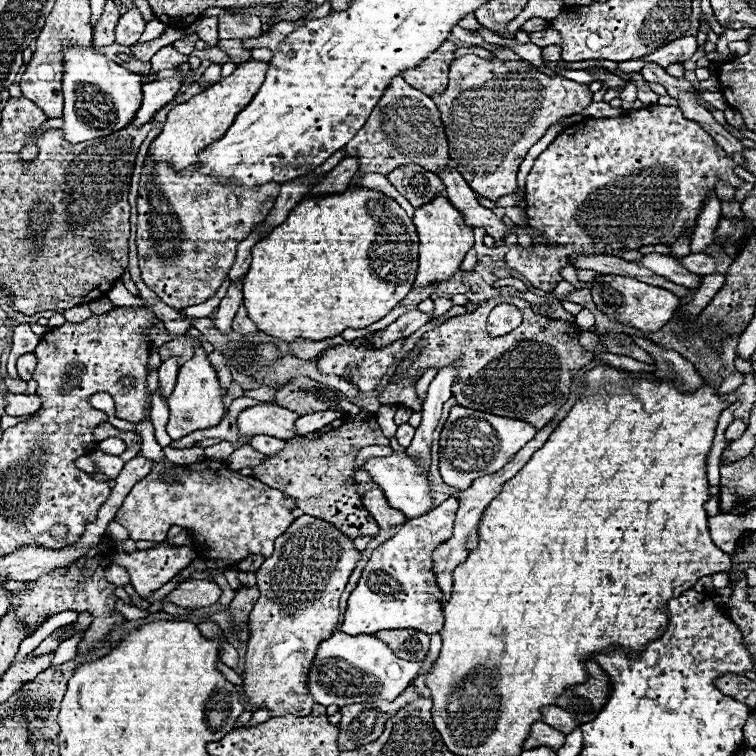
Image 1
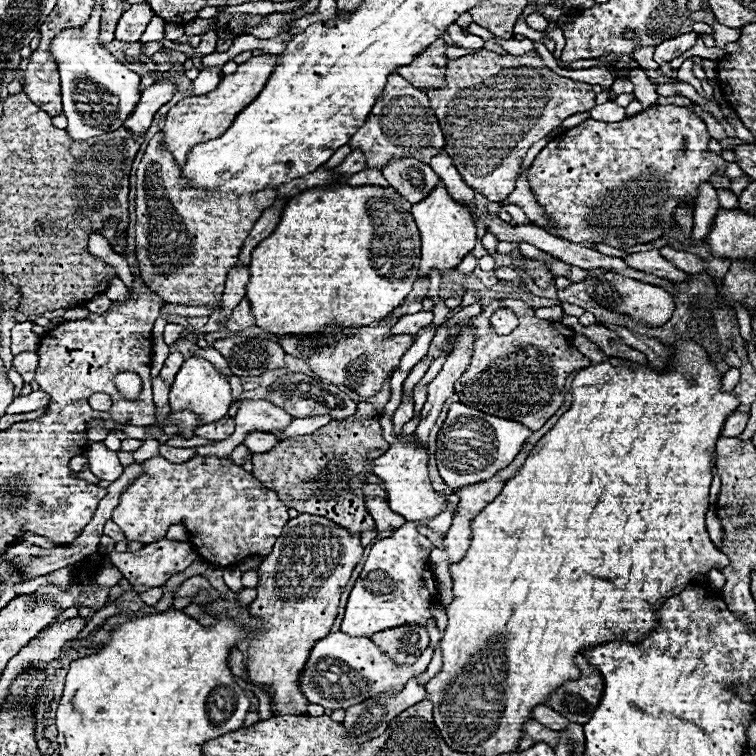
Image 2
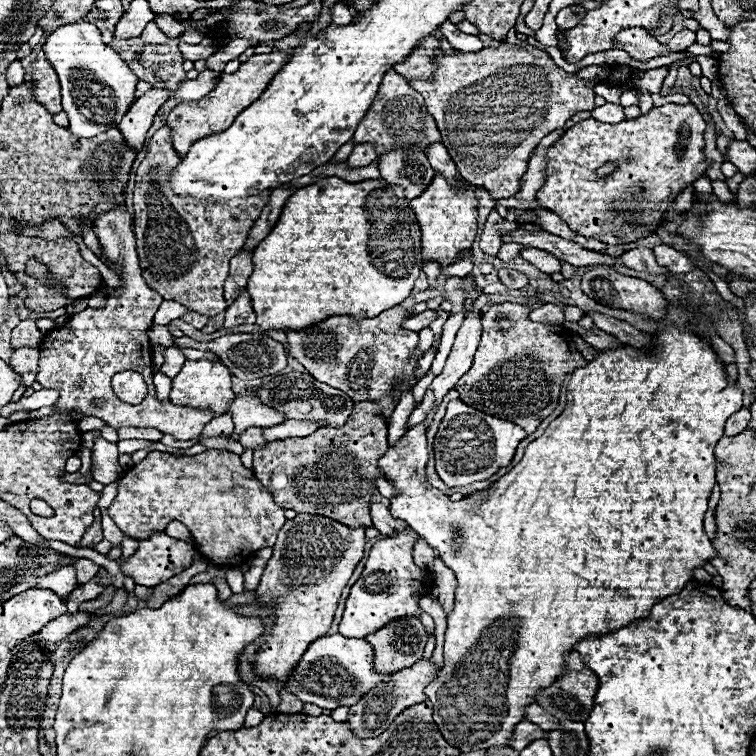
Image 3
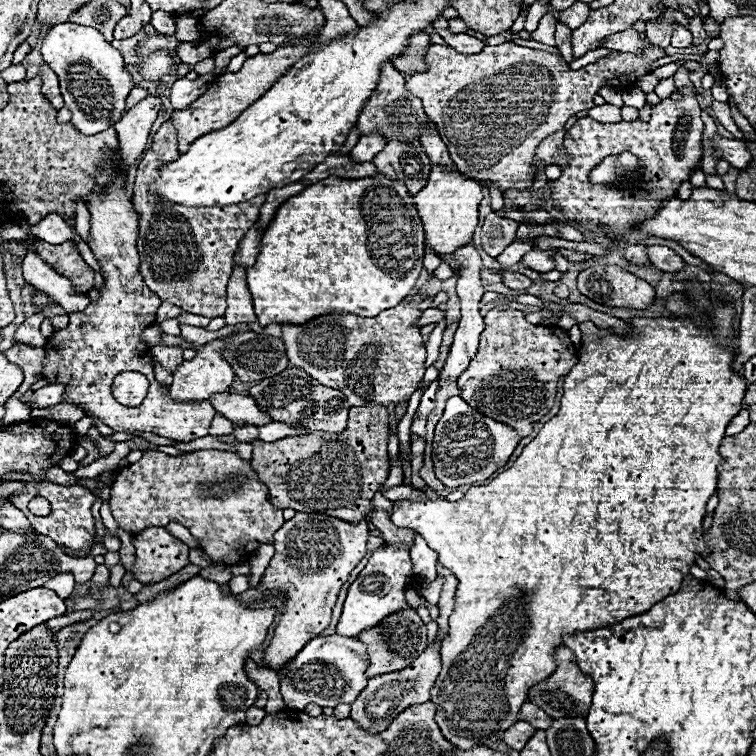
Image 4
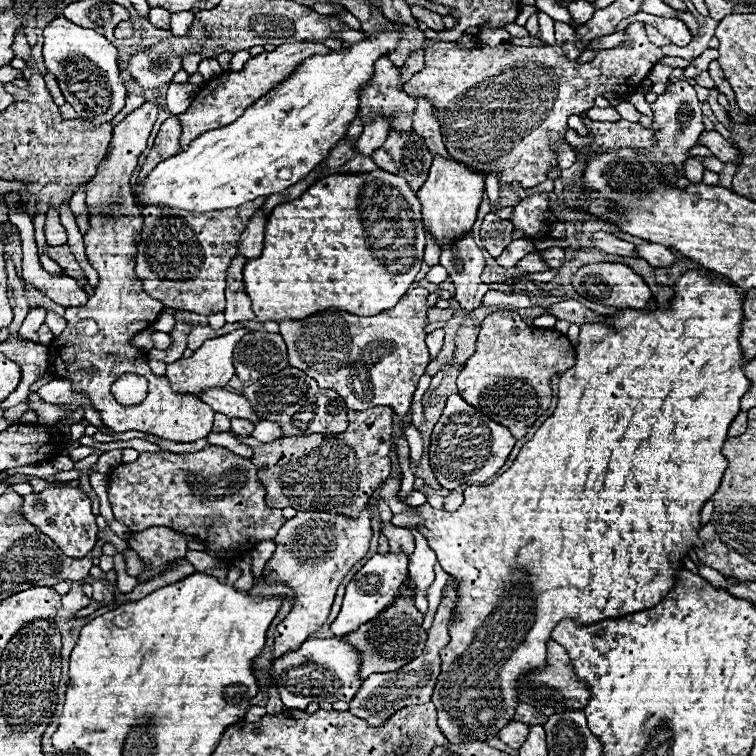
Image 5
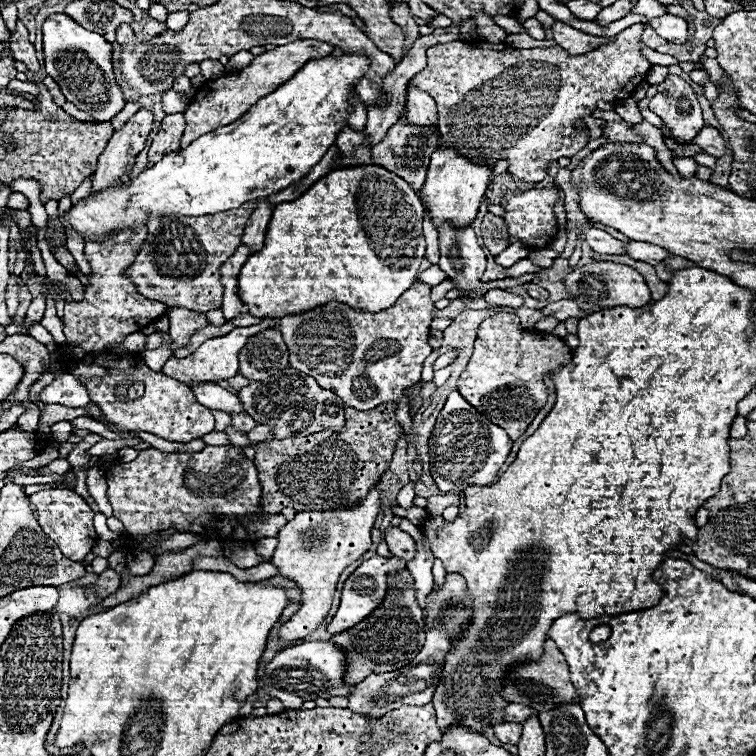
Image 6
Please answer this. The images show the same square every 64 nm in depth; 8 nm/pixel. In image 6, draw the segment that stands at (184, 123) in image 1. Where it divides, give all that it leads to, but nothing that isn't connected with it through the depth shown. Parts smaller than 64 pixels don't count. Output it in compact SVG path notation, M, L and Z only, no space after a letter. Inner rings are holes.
M296 40L292 44L276 46L274 50L256 56L238 74L228 74L228 76L220 76L212 82L210 80L204 82L184 112L186 128L180 138L180 146L182 148L188 146L188 142L192 142L192 138L198 138L200 134L206 134L208 130L216 130L216 126L228 126L228 122L236 122L236 118L240 118L240 114L244 114L244 110L248 110L248 106L254 106L260 98L264 98L264 94L270 94L272 90L276 90L276 86L280 86L288 78L292 78L292 74L296 74L296 70L300 70L300 66L304 66L304 62L308 62L312 58L330 56L332 50L334 50L334 46L326 44L326 42Z

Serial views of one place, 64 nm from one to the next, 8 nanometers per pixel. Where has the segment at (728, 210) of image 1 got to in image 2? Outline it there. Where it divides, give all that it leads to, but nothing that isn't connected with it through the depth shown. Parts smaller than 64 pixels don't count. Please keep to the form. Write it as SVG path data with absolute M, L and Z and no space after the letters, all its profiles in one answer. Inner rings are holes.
M718 190L718 200L724 210L738 210L738 198L728 190Z

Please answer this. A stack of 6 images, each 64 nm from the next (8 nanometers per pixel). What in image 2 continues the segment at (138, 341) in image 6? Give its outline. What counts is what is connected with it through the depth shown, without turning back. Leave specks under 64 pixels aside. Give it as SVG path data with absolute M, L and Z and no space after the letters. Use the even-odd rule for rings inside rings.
M166 324L166 328L164 328L164 342L166 344L176 342L182 332L184 332L184 326L180 326L180 324Z

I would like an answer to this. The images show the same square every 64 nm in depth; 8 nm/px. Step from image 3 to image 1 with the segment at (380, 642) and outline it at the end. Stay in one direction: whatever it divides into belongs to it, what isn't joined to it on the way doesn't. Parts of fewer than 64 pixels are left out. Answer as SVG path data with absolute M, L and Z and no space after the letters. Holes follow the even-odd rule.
M380 630L376 636L408 662L420 662L428 654L430 636L420 630Z

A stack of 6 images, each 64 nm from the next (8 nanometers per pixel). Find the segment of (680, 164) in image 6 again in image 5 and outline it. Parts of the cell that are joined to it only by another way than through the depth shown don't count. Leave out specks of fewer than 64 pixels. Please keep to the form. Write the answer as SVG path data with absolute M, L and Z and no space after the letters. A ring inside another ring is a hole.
M690 158L684 164L684 176L692 182L692 184L700 184L702 182L702 174L704 174L704 166L698 158Z

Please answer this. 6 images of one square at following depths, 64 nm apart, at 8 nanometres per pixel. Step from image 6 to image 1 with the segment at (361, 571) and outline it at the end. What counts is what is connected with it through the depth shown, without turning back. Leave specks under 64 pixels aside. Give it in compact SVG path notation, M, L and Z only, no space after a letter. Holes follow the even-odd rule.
M448 498L432 512L408 520L396 536L372 552L358 586L348 598L344 622L340 626L342 632L358 636L398 628L416 628L426 634L442 630L444 592L436 582L432 552L452 536L457 510L458 500Z

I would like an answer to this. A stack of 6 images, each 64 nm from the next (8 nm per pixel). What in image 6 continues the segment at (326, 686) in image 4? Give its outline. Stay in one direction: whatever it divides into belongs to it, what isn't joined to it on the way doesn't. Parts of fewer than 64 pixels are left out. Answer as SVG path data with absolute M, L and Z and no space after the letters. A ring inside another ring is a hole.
M302 642L296 646L288 646L280 650L272 662L266 666L266 674L262 678L270 696L278 698L284 708L302 708L308 700L330 700L332 696L350 696L354 686L344 684L344 674L348 668L348 658L340 646L334 642Z

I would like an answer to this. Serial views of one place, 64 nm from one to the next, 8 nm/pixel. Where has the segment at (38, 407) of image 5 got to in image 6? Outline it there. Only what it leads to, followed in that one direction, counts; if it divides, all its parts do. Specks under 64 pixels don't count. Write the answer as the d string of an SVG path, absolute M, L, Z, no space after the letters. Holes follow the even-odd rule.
M42 404L40 406L40 424L42 426L52 426L54 422L60 420L74 420L78 416L86 416L88 412L84 408L68 408L60 404Z

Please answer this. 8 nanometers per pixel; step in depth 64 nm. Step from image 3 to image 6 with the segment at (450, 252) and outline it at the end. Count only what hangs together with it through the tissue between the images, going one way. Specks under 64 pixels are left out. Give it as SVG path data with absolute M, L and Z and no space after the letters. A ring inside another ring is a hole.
M450 148L436 150L430 158L426 182L418 192L428 216L432 218L432 224L436 228L440 228L444 222L450 222L452 226L470 226L476 218L490 176L492 176L492 166L474 164L464 156L458 156Z

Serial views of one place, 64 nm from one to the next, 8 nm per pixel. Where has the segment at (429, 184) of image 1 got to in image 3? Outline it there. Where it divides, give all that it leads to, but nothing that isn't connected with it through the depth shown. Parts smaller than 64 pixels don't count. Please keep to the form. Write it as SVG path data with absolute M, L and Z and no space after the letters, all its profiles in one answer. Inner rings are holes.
M392 150L380 156L378 168L386 182L404 188L404 196L408 200L418 198L428 188L432 176L436 174L428 164L426 154L410 152L410 150L408 152Z

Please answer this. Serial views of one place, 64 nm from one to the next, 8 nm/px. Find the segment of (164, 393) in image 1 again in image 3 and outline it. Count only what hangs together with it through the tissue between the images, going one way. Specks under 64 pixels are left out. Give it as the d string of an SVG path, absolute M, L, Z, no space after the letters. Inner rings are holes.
M166 348L164 352L164 364L162 364L162 372L168 376L168 378L174 378L178 372L180 372L180 366L184 364L184 354L180 348Z

